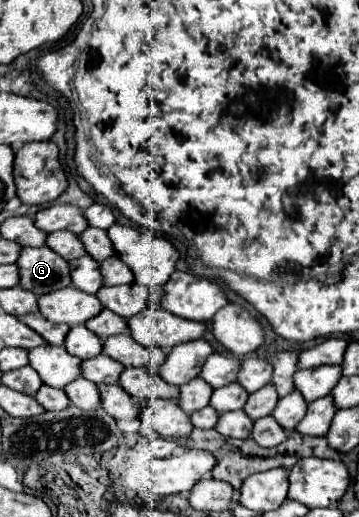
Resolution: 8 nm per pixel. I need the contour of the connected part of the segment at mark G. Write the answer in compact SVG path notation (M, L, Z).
M24 247L22 259L18 259L20 267L20 285L32 291L36 297L70 287L70 263L48 247Z

